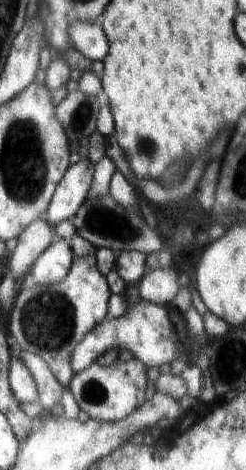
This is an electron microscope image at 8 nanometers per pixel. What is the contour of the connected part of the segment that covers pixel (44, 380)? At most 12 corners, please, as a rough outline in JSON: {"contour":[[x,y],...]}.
{"contour":[[19,356],[34,378],[43,409],[63,403],[63,389],[46,361]]}

